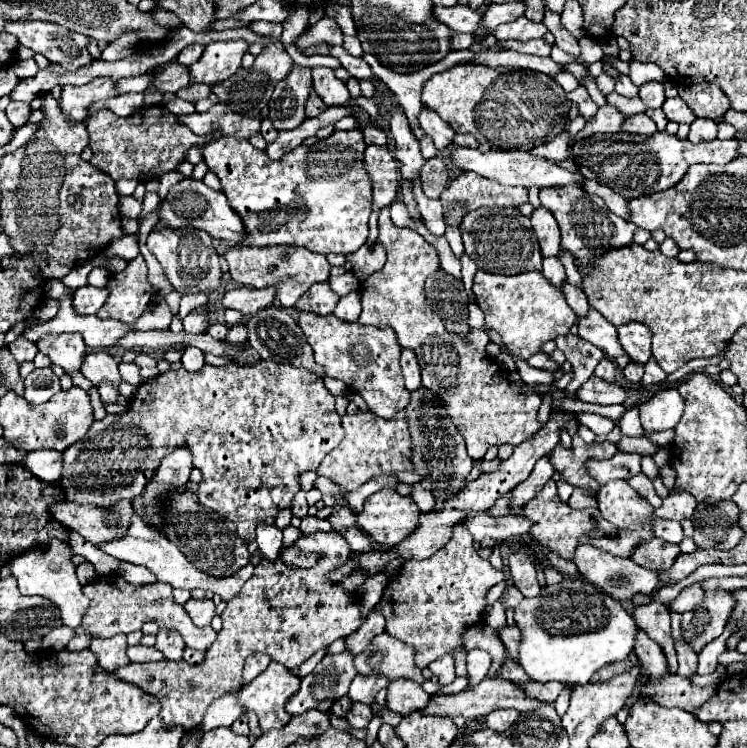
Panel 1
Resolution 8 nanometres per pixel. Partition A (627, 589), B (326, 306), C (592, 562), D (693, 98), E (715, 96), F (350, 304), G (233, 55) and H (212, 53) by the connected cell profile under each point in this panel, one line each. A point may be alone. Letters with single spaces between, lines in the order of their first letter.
A C
B
D E
F
G H

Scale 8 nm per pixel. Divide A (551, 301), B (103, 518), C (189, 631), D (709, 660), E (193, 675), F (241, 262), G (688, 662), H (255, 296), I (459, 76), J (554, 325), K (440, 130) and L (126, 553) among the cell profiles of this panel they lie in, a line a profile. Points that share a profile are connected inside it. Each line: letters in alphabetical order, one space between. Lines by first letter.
A J
B
C
D
E
F
G
H
I
K
L

